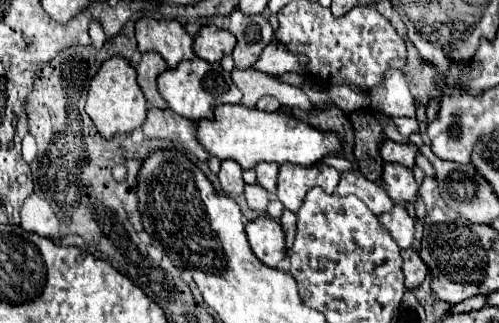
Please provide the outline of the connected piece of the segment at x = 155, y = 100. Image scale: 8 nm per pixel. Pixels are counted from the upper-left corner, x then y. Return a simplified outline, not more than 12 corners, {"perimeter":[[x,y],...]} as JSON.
{"perimeter":[[143,53],[135,65],[137,83],[151,107],[165,109],[155,79],[165,71],[159,53]]}

